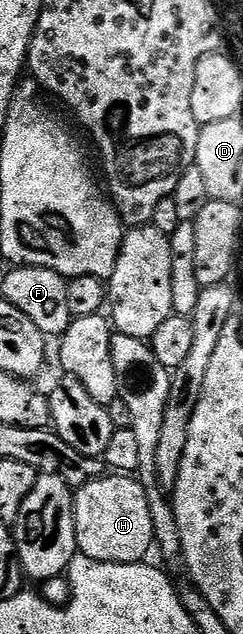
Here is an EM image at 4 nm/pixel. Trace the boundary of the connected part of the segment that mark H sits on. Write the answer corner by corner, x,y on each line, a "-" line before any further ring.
104,474
75,493
75,533
82,555
106,564
137,564
156,543
146,492
131,474

